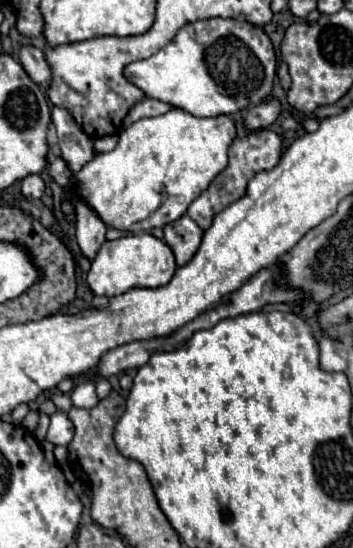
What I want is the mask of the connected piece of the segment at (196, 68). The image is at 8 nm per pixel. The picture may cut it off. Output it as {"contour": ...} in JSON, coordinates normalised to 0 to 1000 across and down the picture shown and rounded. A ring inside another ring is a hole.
{"contour":[[[578,35],[521,46],[487,78],[419,108],[357,119],[351,137],[419,177],[482,188],[555,214],[663,210],[771,173],[782,97],[759,64],[697,38]]]}

